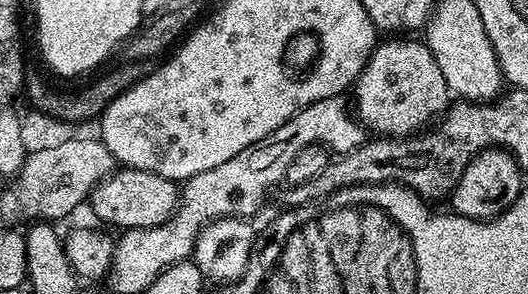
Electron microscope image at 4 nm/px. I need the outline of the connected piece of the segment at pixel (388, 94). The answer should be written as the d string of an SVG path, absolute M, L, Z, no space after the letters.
M388 38L385 44L377 43L364 73L355 82L355 115L377 137L407 138L423 133L449 107L446 78L442 78L433 52L427 43L412 39L416 38Z

